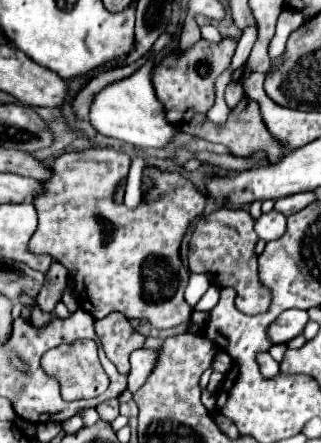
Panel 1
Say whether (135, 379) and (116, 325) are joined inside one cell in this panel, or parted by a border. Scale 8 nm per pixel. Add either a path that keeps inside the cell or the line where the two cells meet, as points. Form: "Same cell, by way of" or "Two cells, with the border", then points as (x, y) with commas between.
Two cells, with the border (127, 375), (130, 373), (131, 370), (130, 356), (133, 353), (135, 353), (136, 350), (143, 348)

